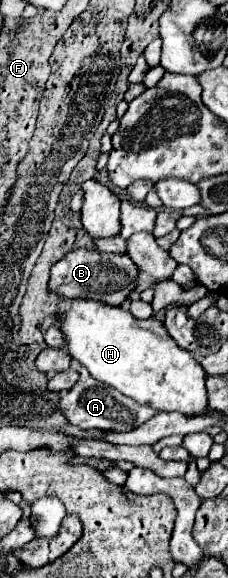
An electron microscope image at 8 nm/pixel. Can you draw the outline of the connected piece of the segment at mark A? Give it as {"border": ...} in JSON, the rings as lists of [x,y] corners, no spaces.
{"border":[[[86,368],[80,370],[78,382],[70,390],[60,394],[60,410],[70,424],[90,430],[112,430],[112,432],[130,432],[158,414],[158,410],[154,410],[152,406],[136,404],[136,400],[120,394],[112,386],[94,380]]]}

